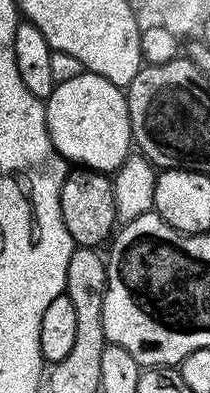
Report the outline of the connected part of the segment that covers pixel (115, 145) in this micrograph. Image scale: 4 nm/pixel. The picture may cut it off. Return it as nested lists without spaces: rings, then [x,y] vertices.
[[[78,71],[67,81],[59,80],[44,104],[50,142],[67,162],[107,175],[113,174],[113,169],[121,170],[126,158],[131,156],[132,138],[126,94],[119,86],[95,73]]]

